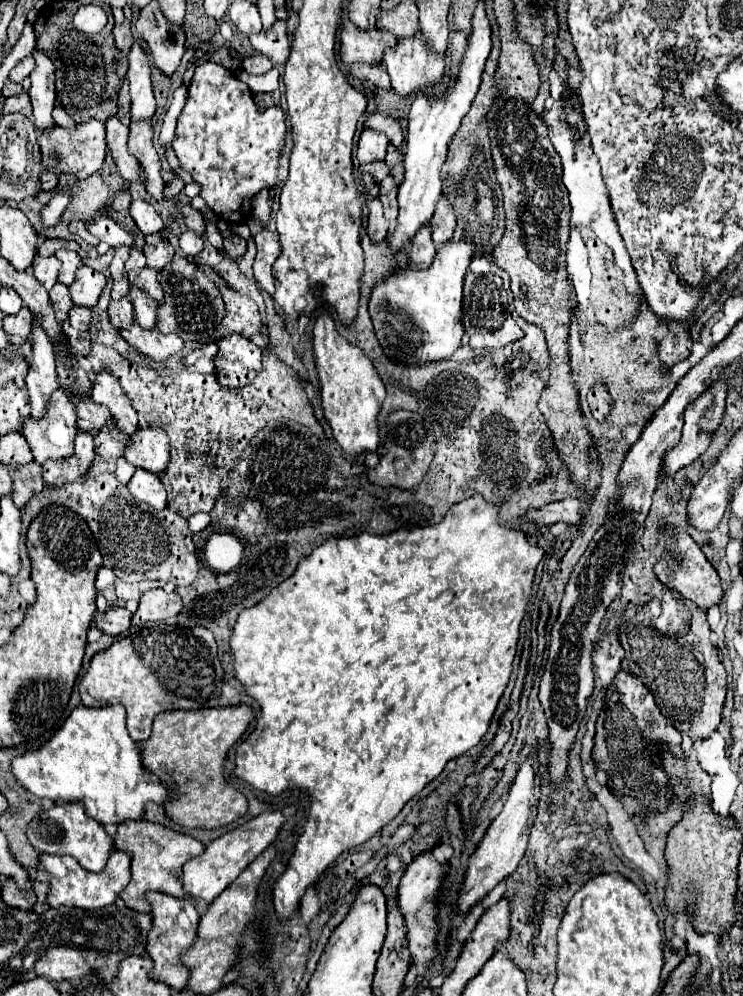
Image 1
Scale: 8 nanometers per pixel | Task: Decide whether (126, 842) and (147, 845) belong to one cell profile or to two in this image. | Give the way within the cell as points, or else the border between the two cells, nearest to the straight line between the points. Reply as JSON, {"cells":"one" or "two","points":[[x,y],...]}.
{"cells":"one","points":[[137,840]]}

